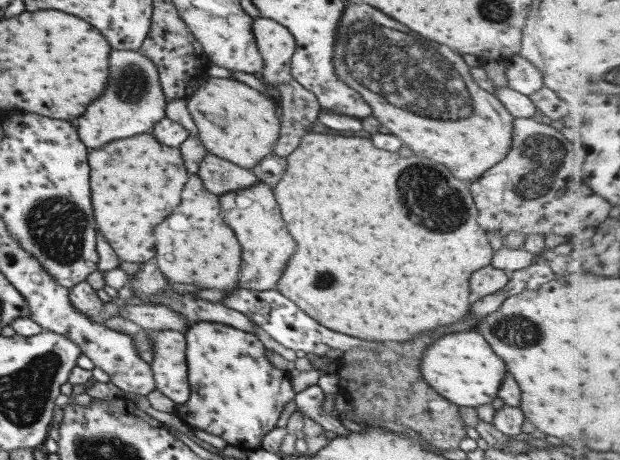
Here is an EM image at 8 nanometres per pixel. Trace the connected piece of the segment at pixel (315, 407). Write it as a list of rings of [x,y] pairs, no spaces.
[[[314,385],[299,392],[295,398],[297,410],[301,410],[306,418],[317,422],[325,430],[330,430],[337,435],[346,436],[350,431],[341,423],[340,417],[337,415],[332,417],[330,413],[322,411],[322,402],[325,393],[319,385]]]

